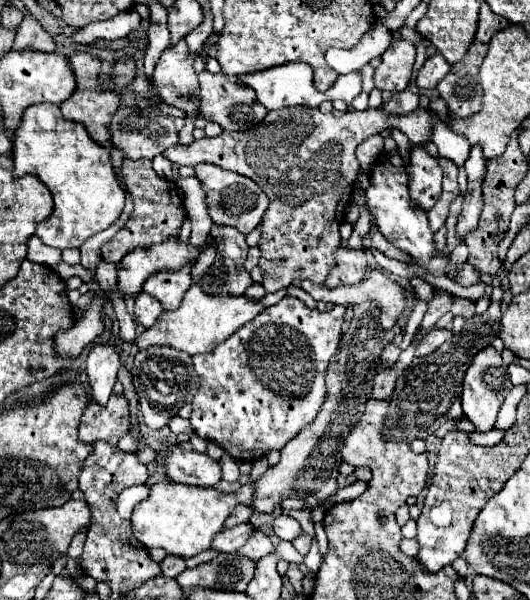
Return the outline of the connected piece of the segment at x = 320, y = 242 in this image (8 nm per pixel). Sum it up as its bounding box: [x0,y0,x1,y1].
[166,106,438,292]

